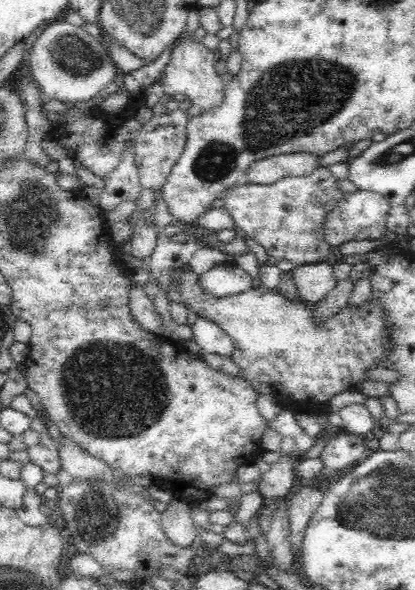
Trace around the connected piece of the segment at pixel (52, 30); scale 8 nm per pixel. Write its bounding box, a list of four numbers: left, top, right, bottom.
[27,20,116,103]

